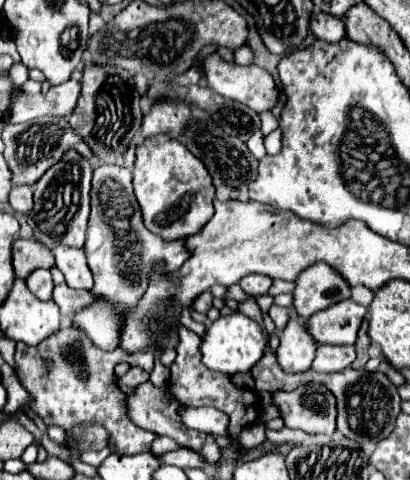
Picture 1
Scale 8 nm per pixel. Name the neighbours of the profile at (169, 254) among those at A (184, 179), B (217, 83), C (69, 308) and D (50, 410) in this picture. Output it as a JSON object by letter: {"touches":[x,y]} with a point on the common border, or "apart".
{"A":{"touches":[142,217]},"B":"apart","C":{"touches":[90,303]},"D":{"touches":[90,340]}}

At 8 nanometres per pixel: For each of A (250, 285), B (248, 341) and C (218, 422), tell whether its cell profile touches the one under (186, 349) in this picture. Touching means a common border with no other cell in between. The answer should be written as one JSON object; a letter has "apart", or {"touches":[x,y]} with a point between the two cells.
{"A":"apart","B":{"touches":[207,366]},"C":{"touches":[214,408]}}

